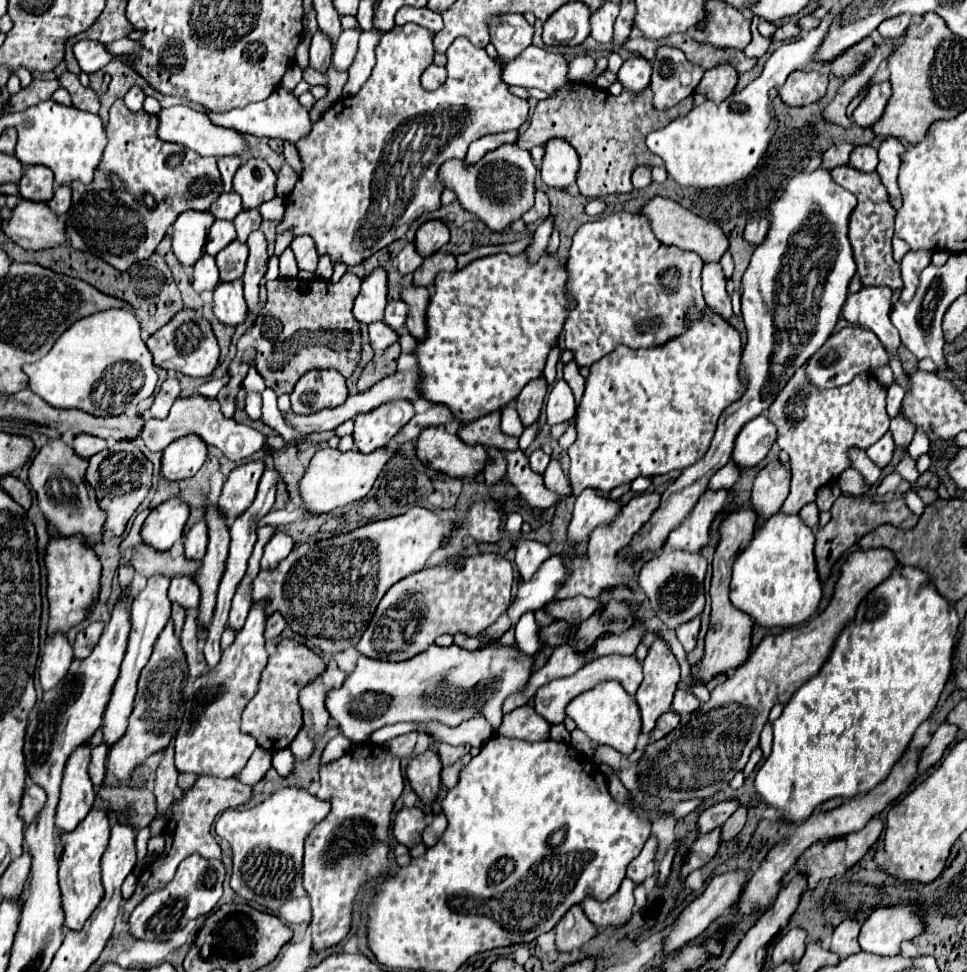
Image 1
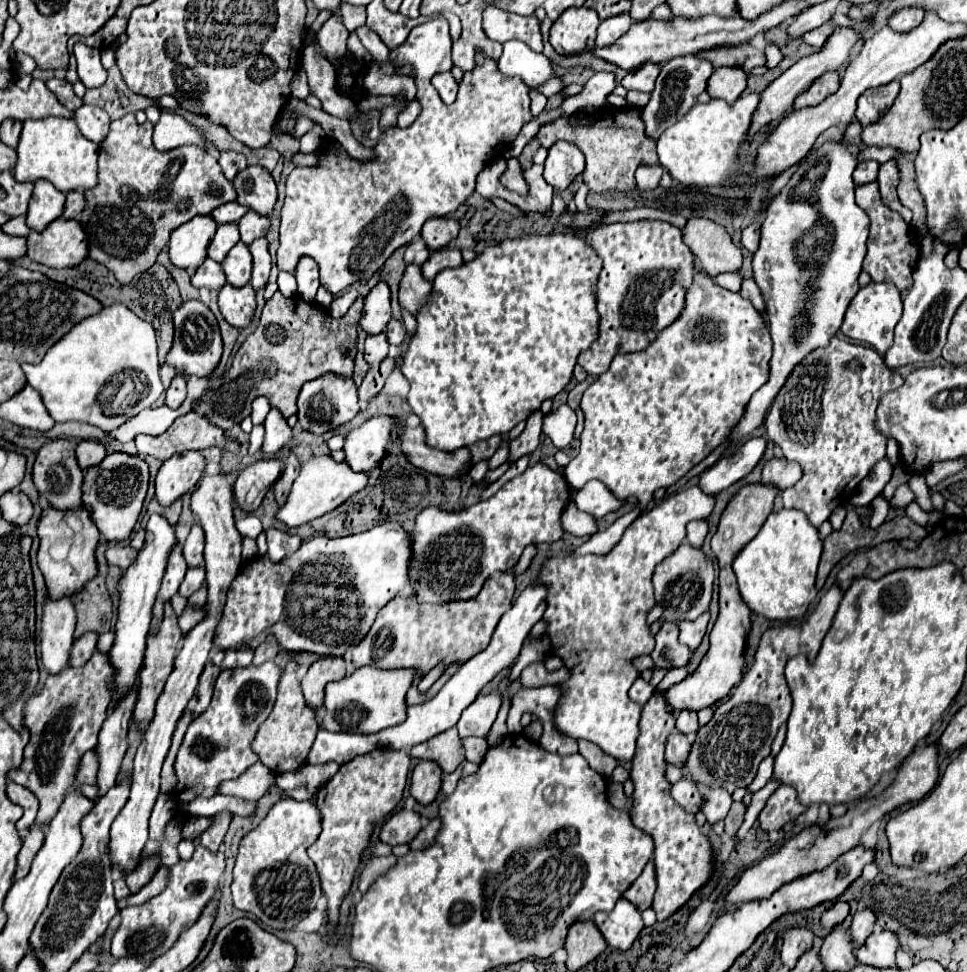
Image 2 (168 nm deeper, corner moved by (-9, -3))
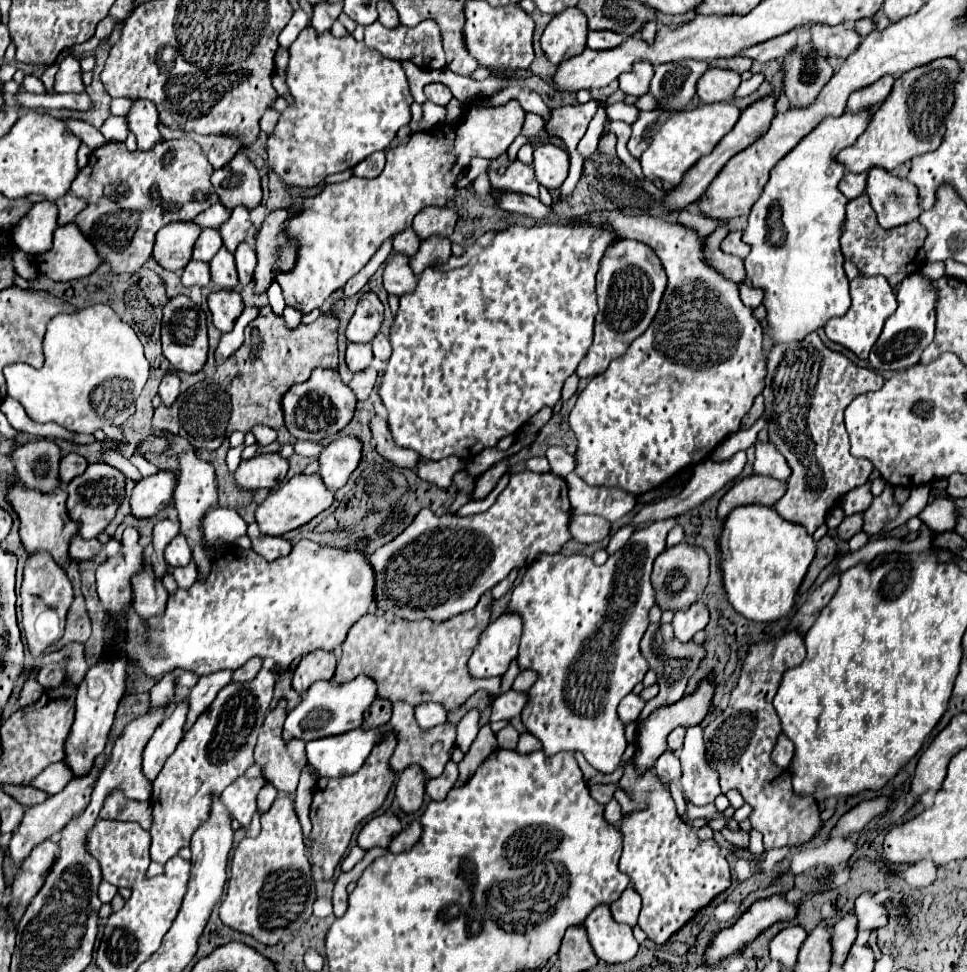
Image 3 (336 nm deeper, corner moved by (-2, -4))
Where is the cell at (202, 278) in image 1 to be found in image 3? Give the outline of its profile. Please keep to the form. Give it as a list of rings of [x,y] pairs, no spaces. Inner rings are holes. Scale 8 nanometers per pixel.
[[[191,260],[185,266],[183,276],[181,276],[183,286],[193,286],[193,284],[207,286],[209,280],[211,280],[211,276],[209,276],[209,264],[207,262],[199,262],[199,260]]]

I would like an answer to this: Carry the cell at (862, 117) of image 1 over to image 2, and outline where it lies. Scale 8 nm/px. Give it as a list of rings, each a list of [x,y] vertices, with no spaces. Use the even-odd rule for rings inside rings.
[[[890,81],[876,89],[868,89],[868,93],[864,93],[858,99],[856,119],[860,121],[860,125],[866,127],[866,125],[872,125],[874,121],[878,121],[880,115],[892,107],[898,91],[900,91],[898,81]]]

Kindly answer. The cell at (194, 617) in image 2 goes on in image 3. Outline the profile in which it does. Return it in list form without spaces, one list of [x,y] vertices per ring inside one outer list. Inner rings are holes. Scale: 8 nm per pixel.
[[[299,540],[299,542],[293,546],[293,550],[291,550],[289,556],[277,558],[277,560],[273,560],[273,562],[267,562],[265,558],[261,558],[261,556],[259,556],[257,552],[253,552],[253,550],[243,550],[243,548],[239,548],[239,546],[229,546],[221,556],[217,556],[217,558],[211,562],[211,572],[209,572],[209,576],[207,576],[205,580],[197,580],[189,590],[177,588],[177,590],[169,596],[165,614],[161,614],[161,616],[157,616],[157,618],[143,620],[143,618],[133,610],[133,606],[129,606],[127,610],[123,610],[123,612],[117,614],[117,616],[107,616],[107,620],[105,620],[105,638],[103,638],[103,642],[105,642],[107,650],[113,650],[113,648],[125,650],[127,662],[133,664],[133,666],[137,666],[145,676],[155,678],[155,680],[163,678],[167,672],[173,672],[175,668],[189,670],[189,672],[193,672],[193,674],[197,674],[197,676],[213,674],[213,672],[217,672],[217,670],[237,670],[237,668],[241,668],[247,660],[251,660],[253,656],[259,656],[259,658],[263,658],[263,660],[265,660],[265,658],[273,658],[277,666],[285,666],[285,668],[287,668],[295,658],[301,658],[301,656],[305,656],[305,654],[309,654],[309,652],[313,652],[313,650],[319,650],[319,648],[321,648],[321,650],[335,650],[339,644],[343,644],[343,640],[345,640],[349,628],[351,628],[363,614],[367,614],[367,608],[373,604],[373,584],[375,584],[373,578],[375,578],[375,576],[373,576],[373,568],[369,566],[367,558],[365,558],[363,552],[361,552],[361,548],[363,548],[365,544],[367,544],[367,540],[359,540],[357,546],[355,546],[355,550],[347,550],[347,548],[335,550],[335,548],[319,546],[319,544],[311,542],[311,540]],[[121,616],[123,616],[125,622],[127,622],[125,630],[121,628]],[[139,630],[141,630],[141,632],[139,632]]]

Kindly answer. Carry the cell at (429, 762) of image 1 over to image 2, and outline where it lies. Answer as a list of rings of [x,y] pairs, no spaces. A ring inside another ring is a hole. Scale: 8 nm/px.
[[[420,761],[412,771],[412,783],[410,783],[410,795],[422,803],[430,805],[442,785],[442,769],[434,765],[434,761]]]

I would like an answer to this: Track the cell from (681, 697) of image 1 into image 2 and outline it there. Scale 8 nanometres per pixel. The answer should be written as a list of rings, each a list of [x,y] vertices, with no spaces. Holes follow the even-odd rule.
[[[684,709],[684,713],[678,713],[676,717],[676,729],[686,735],[694,735],[698,731],[698,713],[692,713],[690,709]]]

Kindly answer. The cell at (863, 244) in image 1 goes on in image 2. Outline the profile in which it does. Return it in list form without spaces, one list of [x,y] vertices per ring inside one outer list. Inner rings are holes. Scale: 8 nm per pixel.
[[[864,183],[856,187],[856,203],[870,217],[870,235],[868,235],[868,253],[864,259],[864,271],[876,283],[892,283],[900,291],[908,291],[912,287],[912,271],[918,263],[918,241],[912,241],[910,225],[900,217],[900,213],[892,213],[880,201],[878,183]]]

